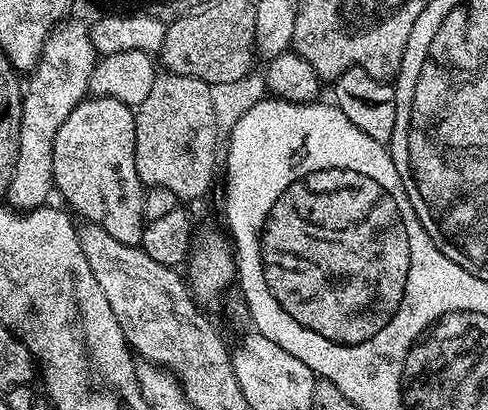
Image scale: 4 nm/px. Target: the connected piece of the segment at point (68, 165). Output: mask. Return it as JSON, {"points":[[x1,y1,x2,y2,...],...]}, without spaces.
{"points":[[92,96,86,98,74,110,70,110,66,122,58,126,58,134,52,139,54,150,54,188,66,203,67,207,81,221,97,224,106,230,118,242,139,245,144,233,144,183,138,178,134,166,134,142,136,141,136,114,129,105,114,98]]}

